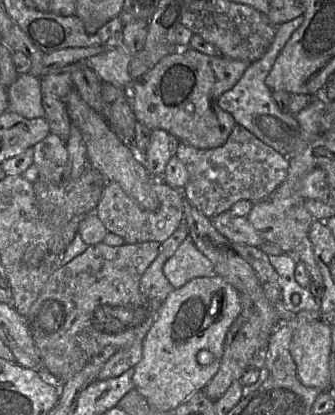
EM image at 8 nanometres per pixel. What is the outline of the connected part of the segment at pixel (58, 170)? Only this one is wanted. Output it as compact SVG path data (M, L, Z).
M49 133L34 146L33 157L39 171L39 178L53 184L63 181L68 159L66 142L57 135Z

